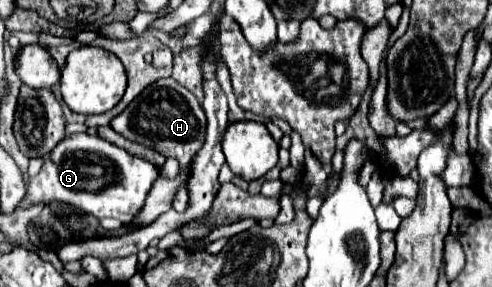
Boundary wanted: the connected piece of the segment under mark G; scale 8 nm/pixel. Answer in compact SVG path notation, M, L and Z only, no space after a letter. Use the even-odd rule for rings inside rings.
M74 134L70 138L64 138L50 156L46 156L46 162L38 176L30 178L28 184L28 196L20 202L20 206L36 204L36 202L52 202L62 200L70 206L82 208L84 212L96 216L96 218L118 218L124 224L130 224L138 210L146 202L146 194L150 192L152 184L160 176L160 170L138 158L128 154L126 150L90 134ZM102 174L112 174L114 178L102 178Z

